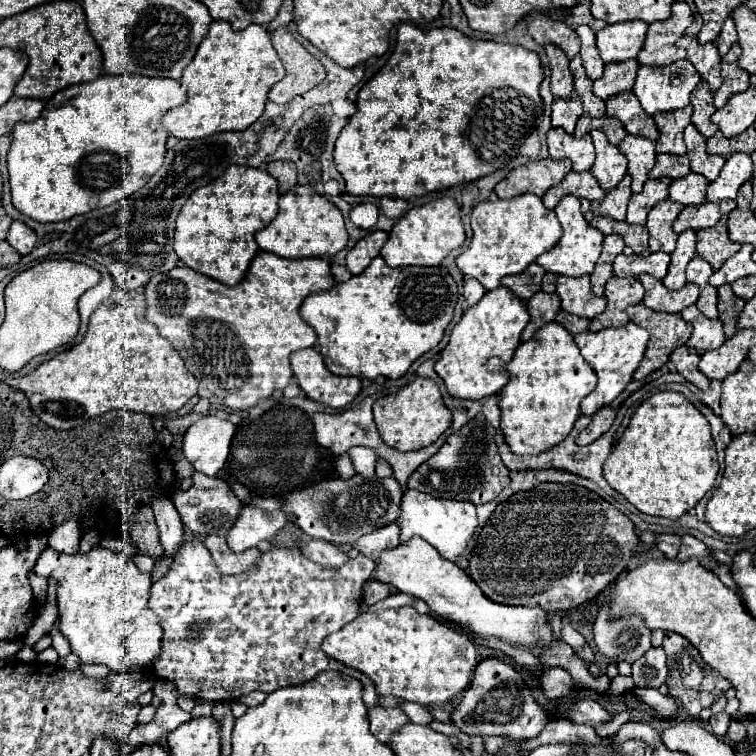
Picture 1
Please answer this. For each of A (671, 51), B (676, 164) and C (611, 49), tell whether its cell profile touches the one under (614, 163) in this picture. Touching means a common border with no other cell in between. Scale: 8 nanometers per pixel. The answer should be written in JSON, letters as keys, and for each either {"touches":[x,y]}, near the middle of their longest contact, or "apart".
{"A":"apart","B":"apart","C":"apart"}

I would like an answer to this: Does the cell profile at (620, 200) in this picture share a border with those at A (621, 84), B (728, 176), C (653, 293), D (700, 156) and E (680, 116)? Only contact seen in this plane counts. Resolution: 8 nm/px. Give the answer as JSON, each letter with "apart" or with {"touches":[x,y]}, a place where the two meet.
{"A":"apart","B":"apart","C":"apart","D":"apart","E":"apart"}

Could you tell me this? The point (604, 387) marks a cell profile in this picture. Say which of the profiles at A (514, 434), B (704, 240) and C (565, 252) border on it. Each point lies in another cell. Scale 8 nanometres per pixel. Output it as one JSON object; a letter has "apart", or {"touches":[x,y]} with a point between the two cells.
{"A":{"touches":[589,365]},"B":"apart","C":"apart"}

